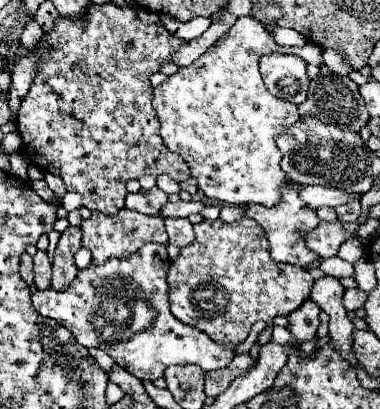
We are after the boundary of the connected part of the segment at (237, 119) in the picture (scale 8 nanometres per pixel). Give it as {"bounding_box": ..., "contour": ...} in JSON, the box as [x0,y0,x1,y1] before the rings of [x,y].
{"bounding_box":[154,17,356,207],"contour":[[[240,17],[236,19],[236,23],[228,29],[228,33],[214,45],[210,47],[204,55],[200,55],[192,65],[182,67],[178,73],[174,73],[168,81],[164,81],[162,85],[158,85],[154,89],[154,109],[158,113],[158,121],[160,121],[160,135],[166,143],[166,147],[170,147],[172,151],[180,153],[184,157],[184,161],[188,163],[192,177],[196,177],[200,191],[210,197],[210,199],[218,199],[224,203],[234,203],[234,205],[252,205],[252,203],[260,203],[264,207],[274,207],[280,201],[280,191],[282,187],[290,185],[300,193],[300,199],[312,207],[338,207],[350,199],[354,199],[356,195],[346,195],[342,191],[336,189],[326,189],[326,187],[304,187],[298,185],[294,181],[288,179],[288,175],[284,175],[284,171],[280,169],[280,149],[276,147],[276,139],[278,135],[284,135],[284,131],[292,125],[300,121],[298,109],[296,105],[290,105],[286,101],[276,99],[264,85],[262,75],[258,71],[260,67],[260,55],[270,55],[270,53],[284,53],[284,55],[298,55],[302,57],[306,63],[314,63],[320,65],[322,61],[322,49],[306,43],[304,47],[278,47],[272,39],[272,35],[268,33],[268,29],[252,17]]]}

